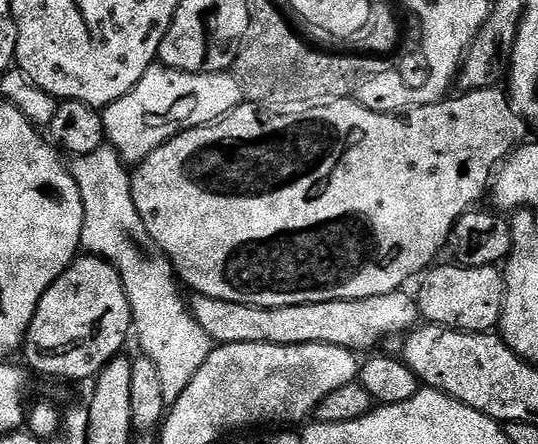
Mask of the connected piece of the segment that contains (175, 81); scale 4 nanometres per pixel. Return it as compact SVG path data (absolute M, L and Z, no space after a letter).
M153 67L148 69L146 75L126 96L116 100L103 110L105 136L107 142L117 149L122 161L130 165L137 165L180 132L197 129L200 125L210 125L212 122L220 120L241 104L241 101L240 84L231 72L183 73L177 69Z

